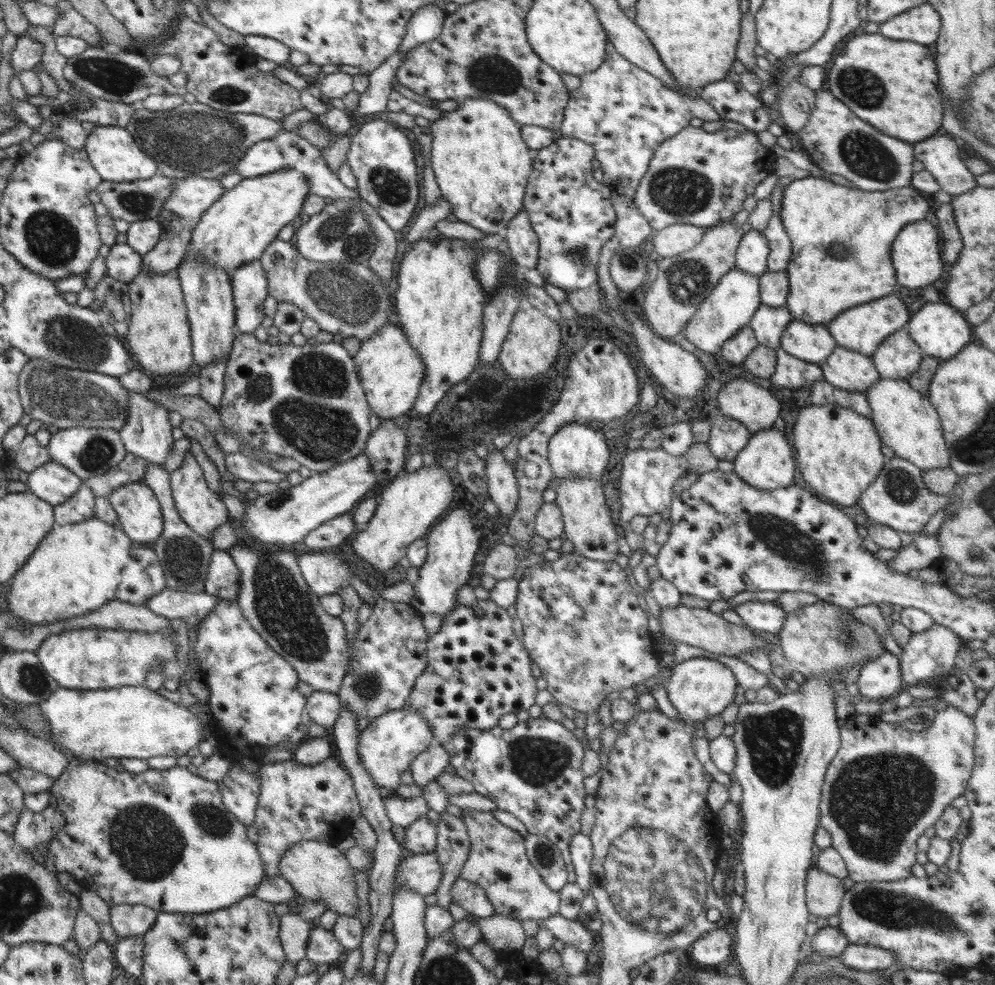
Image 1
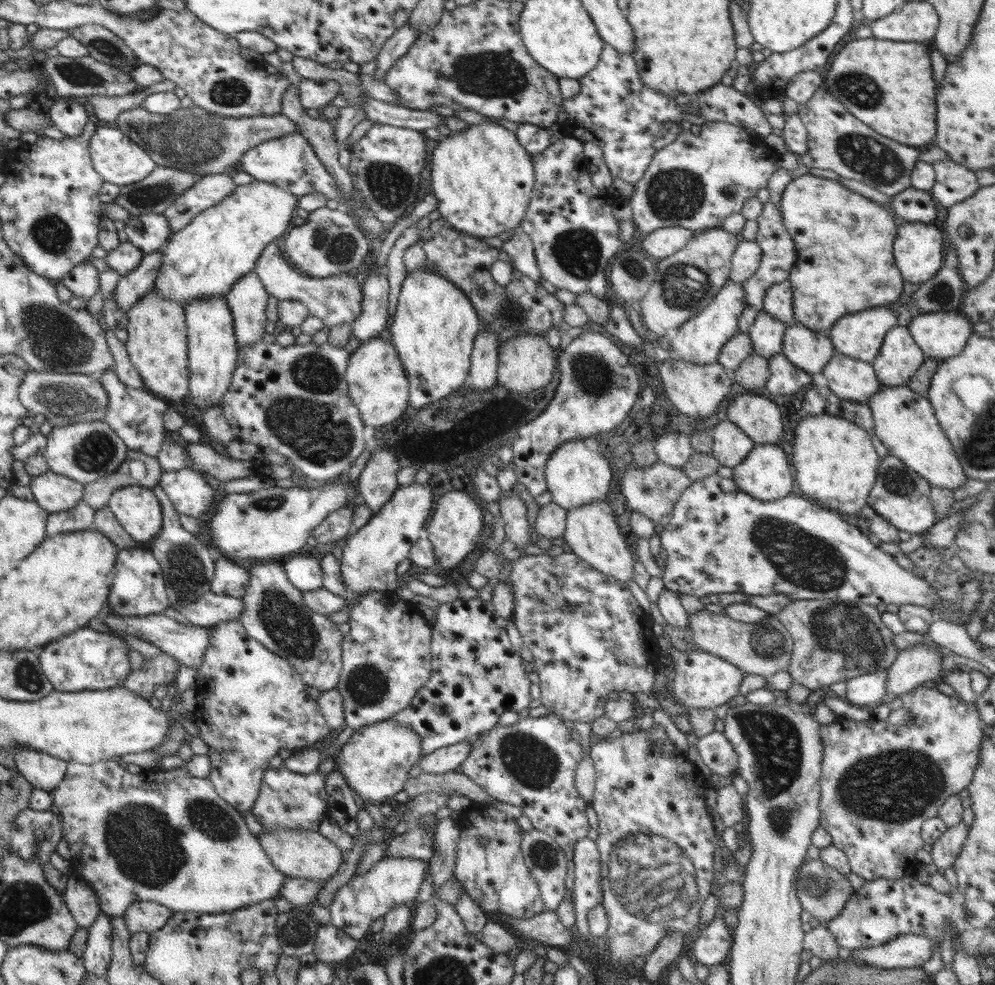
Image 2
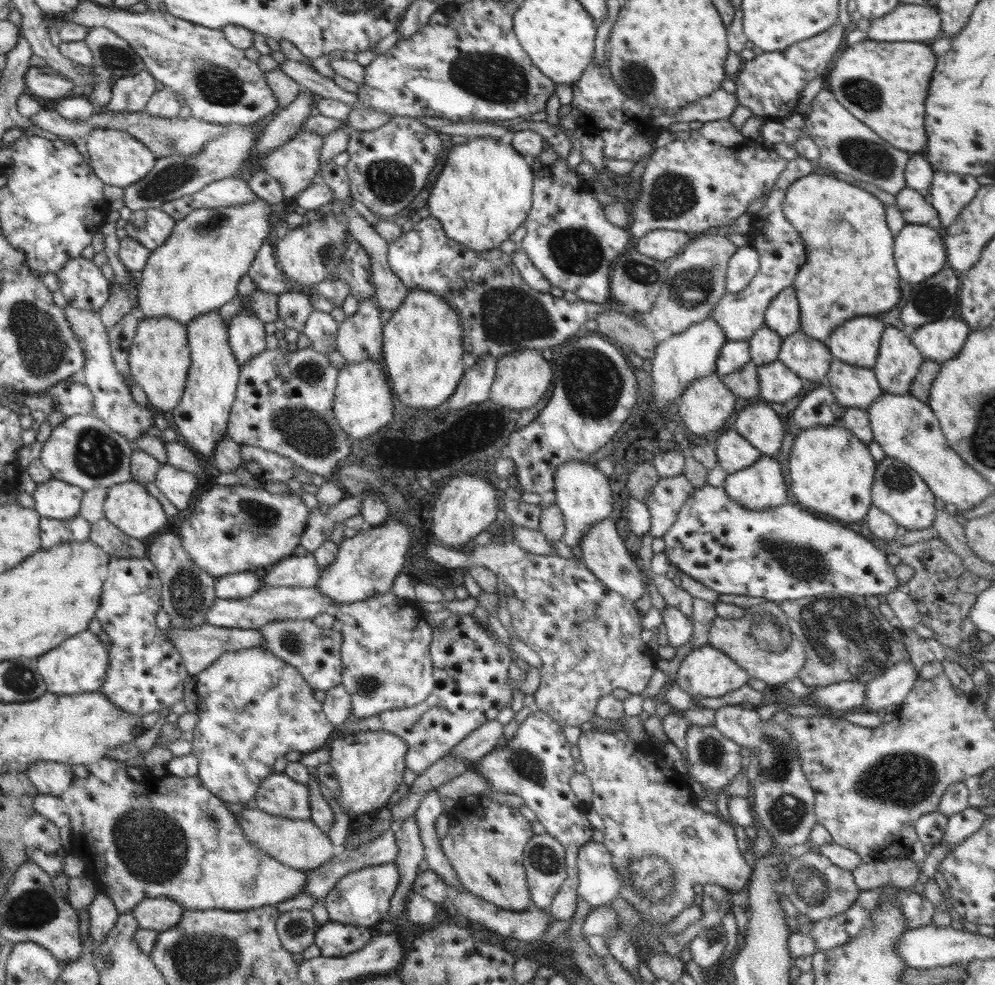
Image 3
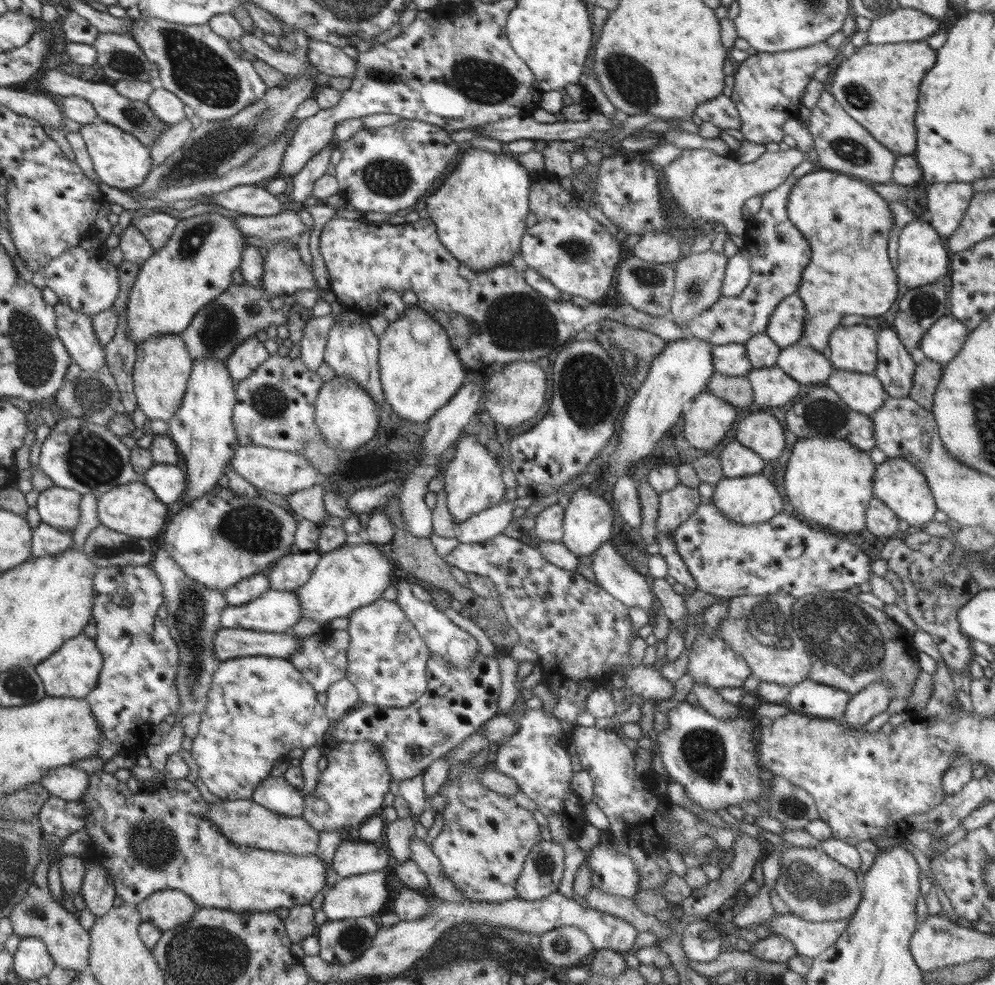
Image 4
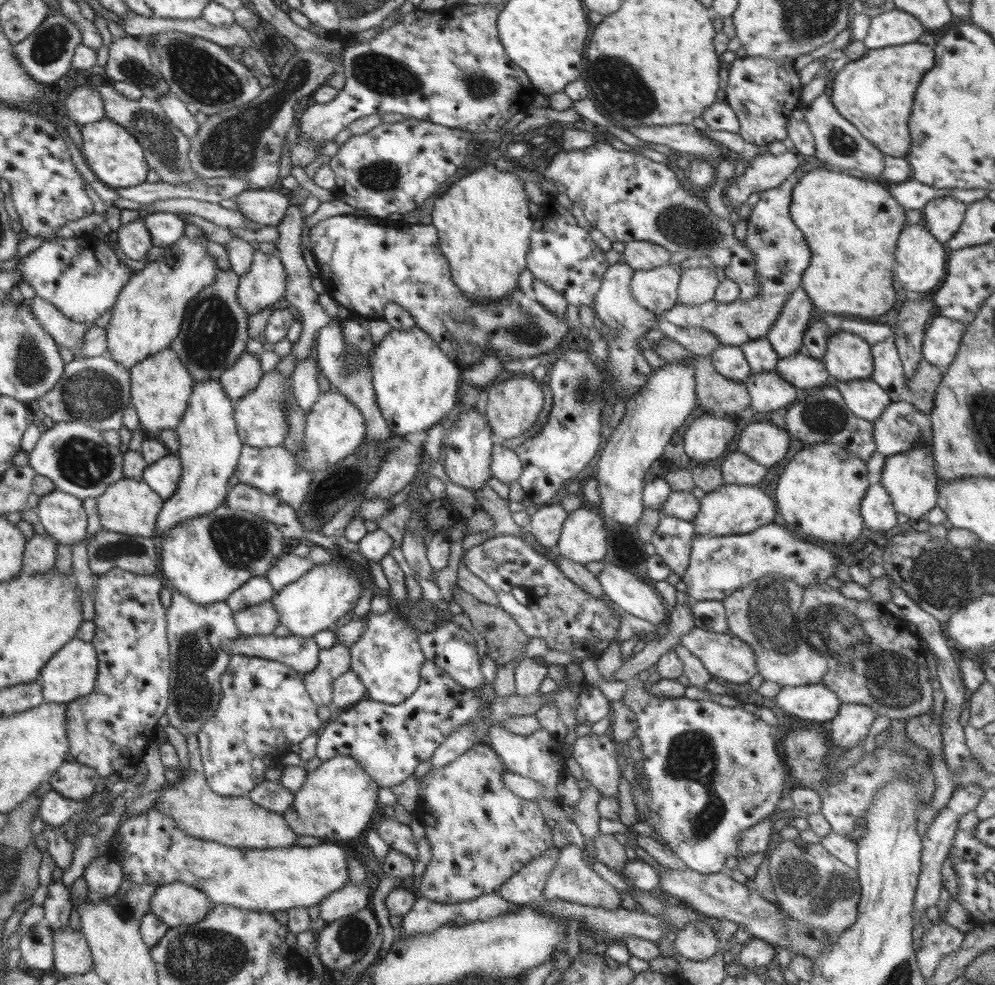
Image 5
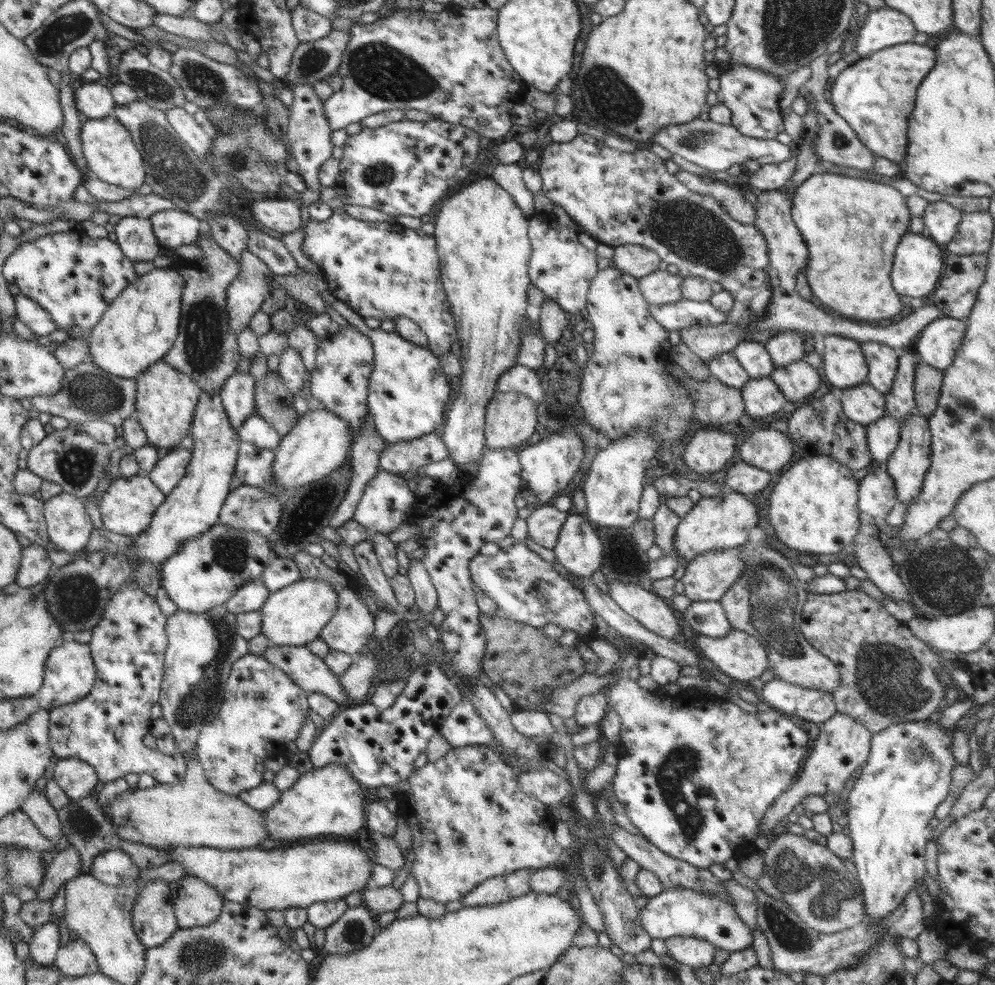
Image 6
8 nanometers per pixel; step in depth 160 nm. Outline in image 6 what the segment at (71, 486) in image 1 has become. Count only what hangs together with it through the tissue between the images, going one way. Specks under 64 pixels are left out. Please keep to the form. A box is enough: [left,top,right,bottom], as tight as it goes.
[44,492,92,552]

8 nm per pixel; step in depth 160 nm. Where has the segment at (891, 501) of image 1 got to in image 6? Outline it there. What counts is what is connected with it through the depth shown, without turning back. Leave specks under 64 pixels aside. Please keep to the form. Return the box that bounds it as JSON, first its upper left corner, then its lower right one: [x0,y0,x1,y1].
[884,413,931,507]

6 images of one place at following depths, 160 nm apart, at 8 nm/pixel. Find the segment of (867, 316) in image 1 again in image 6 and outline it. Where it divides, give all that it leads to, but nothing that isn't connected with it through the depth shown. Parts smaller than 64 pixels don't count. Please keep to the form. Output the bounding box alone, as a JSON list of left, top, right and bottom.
[819,335,868,388]

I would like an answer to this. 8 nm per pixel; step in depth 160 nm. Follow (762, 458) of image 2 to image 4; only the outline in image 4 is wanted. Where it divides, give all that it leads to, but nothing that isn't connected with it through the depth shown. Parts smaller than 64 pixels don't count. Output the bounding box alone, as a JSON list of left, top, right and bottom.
[711,474,787,526]

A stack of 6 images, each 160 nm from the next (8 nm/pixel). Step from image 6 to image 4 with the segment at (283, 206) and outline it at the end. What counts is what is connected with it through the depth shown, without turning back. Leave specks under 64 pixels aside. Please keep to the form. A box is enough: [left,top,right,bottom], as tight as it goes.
[207,185,283,216]

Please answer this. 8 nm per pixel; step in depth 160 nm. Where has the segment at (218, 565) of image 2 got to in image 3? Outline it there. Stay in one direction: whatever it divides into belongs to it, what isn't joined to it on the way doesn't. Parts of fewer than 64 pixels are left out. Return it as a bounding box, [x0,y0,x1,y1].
[215,571,260,599]

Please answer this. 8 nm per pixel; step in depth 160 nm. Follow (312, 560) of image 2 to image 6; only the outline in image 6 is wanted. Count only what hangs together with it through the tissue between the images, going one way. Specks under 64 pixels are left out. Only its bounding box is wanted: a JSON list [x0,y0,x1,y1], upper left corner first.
[260,558,300,593]

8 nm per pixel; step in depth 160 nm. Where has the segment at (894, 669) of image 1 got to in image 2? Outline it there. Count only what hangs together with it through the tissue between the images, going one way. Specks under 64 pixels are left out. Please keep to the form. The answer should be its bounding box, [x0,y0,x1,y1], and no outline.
[846,669,889,707]

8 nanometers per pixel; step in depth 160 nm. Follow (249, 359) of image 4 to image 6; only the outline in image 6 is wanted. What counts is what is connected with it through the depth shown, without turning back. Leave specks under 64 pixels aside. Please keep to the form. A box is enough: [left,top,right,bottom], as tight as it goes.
[219,371,255,432]

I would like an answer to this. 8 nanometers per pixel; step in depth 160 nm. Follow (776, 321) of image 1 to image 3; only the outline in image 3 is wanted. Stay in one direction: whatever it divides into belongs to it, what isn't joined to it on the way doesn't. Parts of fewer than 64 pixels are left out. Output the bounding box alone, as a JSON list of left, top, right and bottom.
[748,325,782,366]

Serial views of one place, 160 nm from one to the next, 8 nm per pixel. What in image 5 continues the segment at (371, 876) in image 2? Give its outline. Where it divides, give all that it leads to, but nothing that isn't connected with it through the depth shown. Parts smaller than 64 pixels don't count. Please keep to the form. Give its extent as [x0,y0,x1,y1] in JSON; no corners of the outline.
[317,880,374,923]

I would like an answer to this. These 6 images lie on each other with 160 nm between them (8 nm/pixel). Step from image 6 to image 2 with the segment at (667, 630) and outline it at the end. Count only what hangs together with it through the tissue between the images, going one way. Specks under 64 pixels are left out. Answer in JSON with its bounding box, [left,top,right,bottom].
[563,498,636,588]

